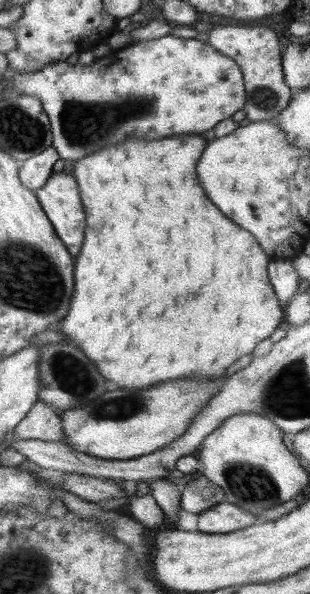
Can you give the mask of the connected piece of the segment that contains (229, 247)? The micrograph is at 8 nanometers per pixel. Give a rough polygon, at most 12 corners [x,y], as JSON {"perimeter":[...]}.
{"perimeter":[[199,136],[74,162],[63,332],[121,389],[223,378],[282,306]]}

